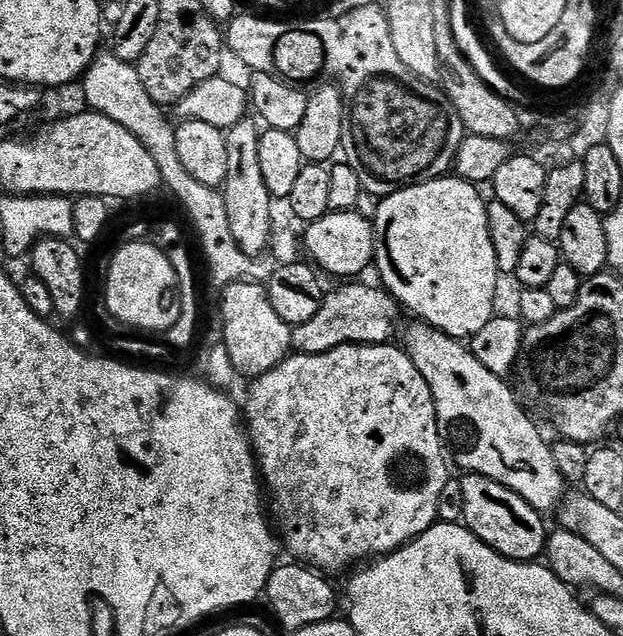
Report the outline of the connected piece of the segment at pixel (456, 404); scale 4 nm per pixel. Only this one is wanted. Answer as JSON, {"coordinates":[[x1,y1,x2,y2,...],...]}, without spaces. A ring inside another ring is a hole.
{"coordinates":[[427,322,413,323,403,345,418,372,422,372,422,380,430,384,438,432,451,461,455,465,457,462,461,471,481,474,510,488,535,510,555,511,566,494,565,480,555,463,551,445,544,443,539,428,528,419,529,411,514,390,512,395,509,383,490,372,463,341,443,334]]}

